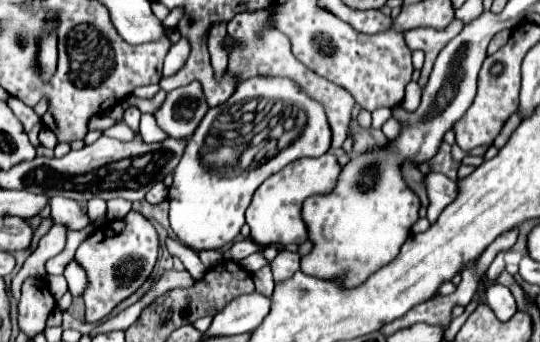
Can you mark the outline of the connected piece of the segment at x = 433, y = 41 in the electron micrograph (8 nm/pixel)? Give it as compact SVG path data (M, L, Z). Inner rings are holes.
M453 19L449 27L445 29L411 29L405 33L405 41L407 41L407 47L411 51L417 51L421 49L425 54L425 61L421 69L421 79L419 79L419 85L423 87L426 85L430 73L432 71L435 59L439 55L439 51L463 29L463 21L459 19Z

